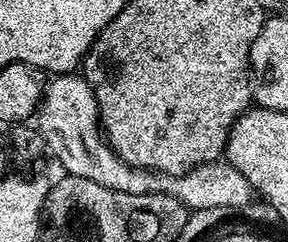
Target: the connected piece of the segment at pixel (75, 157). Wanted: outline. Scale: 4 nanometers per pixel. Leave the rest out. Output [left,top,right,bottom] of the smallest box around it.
[38,74,254,211]

